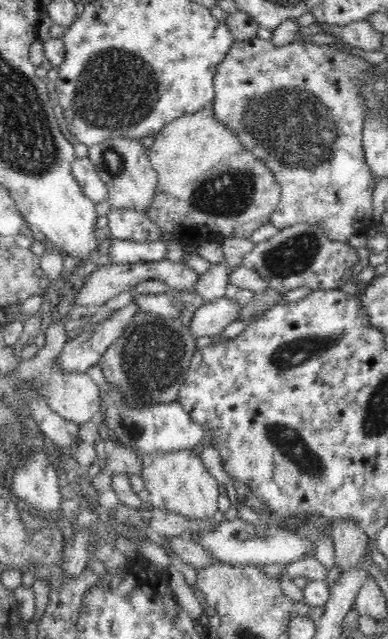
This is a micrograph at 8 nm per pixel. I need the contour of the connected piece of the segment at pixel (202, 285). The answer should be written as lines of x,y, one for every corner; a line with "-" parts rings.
222,259
217,264
211,264
211,267
199,276
194,291
196,291
204,302
211,303
226,296
226,288
229,282
229,269
226,261

